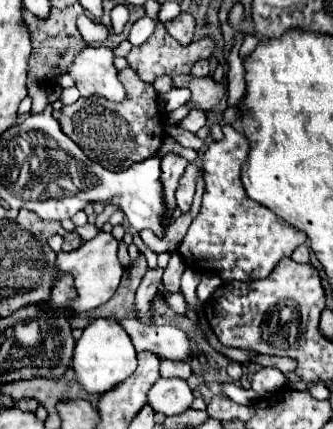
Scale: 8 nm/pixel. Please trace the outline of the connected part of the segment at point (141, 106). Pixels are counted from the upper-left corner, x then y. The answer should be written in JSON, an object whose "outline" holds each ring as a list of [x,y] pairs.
{"outline":[[[131,67],[123,69],[119,77],[127,89],[125,103],[111,103],[101,97],[81,97],[73,105],[63,107],[59,119],[63,133],[73,139],[91,161],[101,163],[109,171],[125,171],[131,165],[153,157],[165,137],[165,121],[153,85],[141,81]]]}

